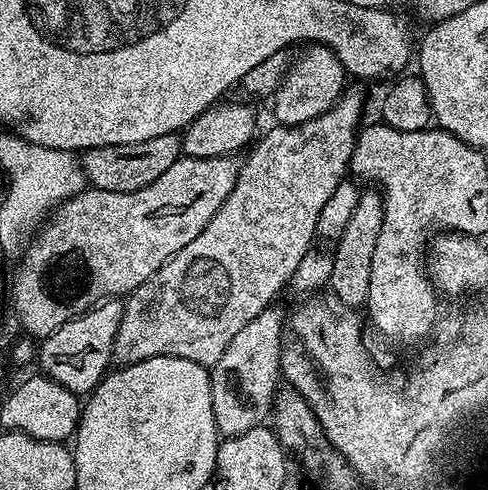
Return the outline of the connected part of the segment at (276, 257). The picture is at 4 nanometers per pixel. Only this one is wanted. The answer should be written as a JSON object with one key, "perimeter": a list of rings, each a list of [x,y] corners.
{"perimeter":[[[344,88],[340,92],[339,98],[332,105],[328,105],[325,112],[317,115],[317,119],[309,119],[300,125],[276,124],[275,129],[269,130],[263,138],[260,136],[254,142],[253,148],[246,154],[246,156],[248,155],[247,161],[245,157],[245,160],[240,164],[237,183],[233,183],[233,191],[229,191],[229,199],[225,199],[225,203],[221,203],[221,211],[217,211],[217,215],[213,215],[213,219],[209,219],[209,227],[205,227],[205,231],[201,231],[201,235],[197,235],[197,239],[193,239],[193,243],[189,243],[189,247],[181,247],[181,251],[177,251],[177,255],[170,257],[144,285],[126,298],[121,327],[117,327],[117,339],[113,343],[113,361],[116,366],[122,367],[141,363],[145,359],[153,359],[154,357],[180,357],[181,359],[189,359],[193,363],[201,363],[208,367],[213,366],[217,363],[217,359],[221,359],[221,355],[225,355],[225,347],[229,347],[229,342],[236,337],[237,331],[241,331],[241,327],[245,327],[245,323],[257,319],[257,315],[261,315],[261,311],[272,308],[274,301],[271,300],[286,285],[292,284],[301,259],[305,259],[305,255],[312,252],[311,240],[316,240],[315,228],[317,227],[318,215],[321,214],[321,209],[325,207],[326,200],[329,199],[329,195],[332,195],[333,191],[336,191],[337,185],[348,176],[357,130],[364,120],[362,117],[362,91]]]}

